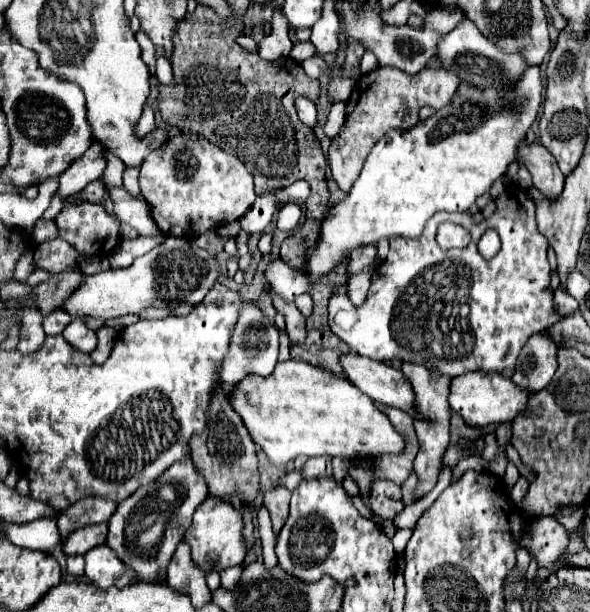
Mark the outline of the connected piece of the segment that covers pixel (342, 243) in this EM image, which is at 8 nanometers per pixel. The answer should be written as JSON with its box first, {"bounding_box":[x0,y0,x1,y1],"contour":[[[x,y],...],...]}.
{"bounding_box":[266,66,542,302],"contour":[[[532,66],[526,68],[526,72],[506,90],[494,90],[490,86],[488,90],[474,90],[476,86],[460,82],[462,90],[456,92],[458,98],[454,98],[444,110],[436,112],[428,120],[418,122],[410,130],[392,130],[388,132],[366,158],[366,164],[362,168],[360,178],[352,186],[352,190],[344,196],[342,202],[332,206],[330,214],[322,222],[320,240],[306,250],[306,274],[300,270],[290,268],[282,258],[276,258],[268,264],[266,278],[268,288],[276,294],[280,294],[284,300],[294,302],[298,294],[308,292],[310,284],[314,284],[322,274],[330,272],[344,254],[352,252],[356,246],[374,244],[380,238],[416,238],[422,234],[424,224],[428,218],[440,210],[444,212],[464,212],[468,210],[474,200],[490,190],[490,186],[502,178],[508,172],[508,166],[516,162],[518,146],[526,138],[532,122],[538,116],[538,108],[542,102],[542,78],[540,68]]]}

